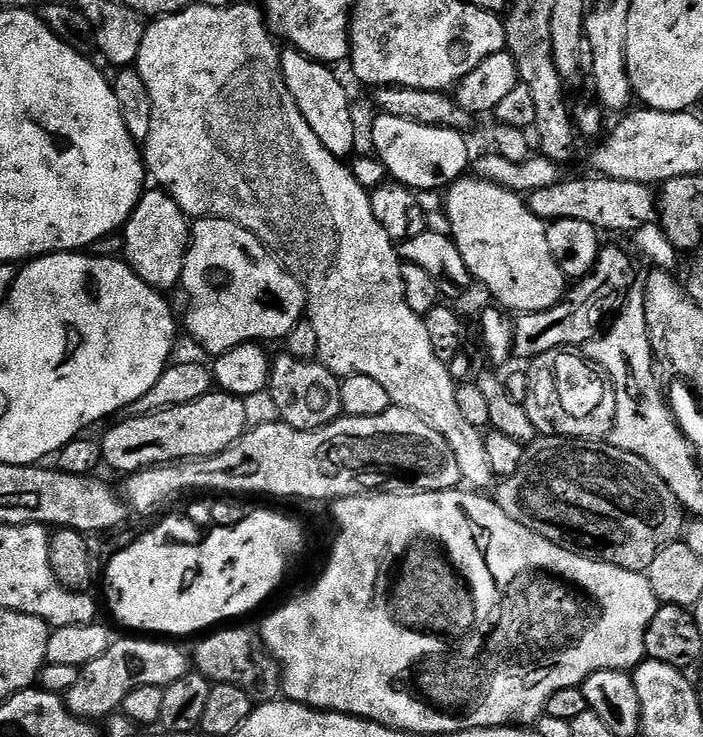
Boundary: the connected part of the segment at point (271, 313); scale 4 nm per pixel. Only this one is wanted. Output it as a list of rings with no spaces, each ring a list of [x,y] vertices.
[[[200,218],[195,221],[191,225],[192,229],[192,243],[188,246],[188,253],[186,254],[186,262],[184,263],[184,279],[182,281],[183,291],[188,291],[188,332],[193,336],[194,339],[197,340],[198,343],[201,344],[202,347],[205,348],[206,351],[209,352],[209,357],[215,358],[220,356],[226,350],[234,350],[234,346],[238,346],[239,344],[250,344],[253,342],[265,342],[264,340],[280,340],[283,341],[290,334],[290,330],[294,330],[294,326],[299,324],[301,320],[305,319],[306,316],[306,297],[304,295],[304,287],[299,284],[295,280],[293,276],[290,275],[288,269],[284,267],[283,264],[280,263],[279,260],[276,259],[275,256],[272,255],[271,252],[265,248],[264,243],[258,239],[255,234],[253,234],[250,230],[246,230],[241,224],[235,224],[233,220],[210,220],[207,218]]]

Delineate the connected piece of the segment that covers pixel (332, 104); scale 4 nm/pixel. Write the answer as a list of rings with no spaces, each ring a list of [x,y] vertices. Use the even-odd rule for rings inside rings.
[[[291,46],[285,47],[280,54],[282,76],[290,94],[294,94],[294,102],[298,102],[298,110],[302,110],[302,118],[318,134],[318,142],[330,150],[330,154],[341,158],[356,148],[356,120],[352,117],[352,104],[348,101],[348,92],[344,84],[335,76],[333,69],[320,60],[311,60],[306,54]]]

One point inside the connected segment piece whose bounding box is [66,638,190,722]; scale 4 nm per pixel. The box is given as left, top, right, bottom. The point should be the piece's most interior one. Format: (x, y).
(102, 685)

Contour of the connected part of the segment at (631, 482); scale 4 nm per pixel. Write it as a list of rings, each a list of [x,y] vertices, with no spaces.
[[[541,435],[533,444],[527,445],[524,461],[522,466],[518,466],[516,473],[503,477],[495,485],[494,499],[503,512],[510,514],[510,518],[514,518],[514,522],[526,526],[526,530],[530,530],[566,550],[576,552],[580,556],[589,556],[591,560],[604,560],[610,566],[618,566],[622,570],[631,572],[647,573],[659,552],[671,544],[677,543],[686,531],[686,519],[684,520],[686,509],[678,502],[674,490],[670,490],[670,486],[666,486],[666,482],[662,482],[662,478],[658,478],[654,466],[650,466],[650,462],[638,458],[638,454],[630,454],[626,450],[614,447],[611,442],[581,442],[567,436]]]

